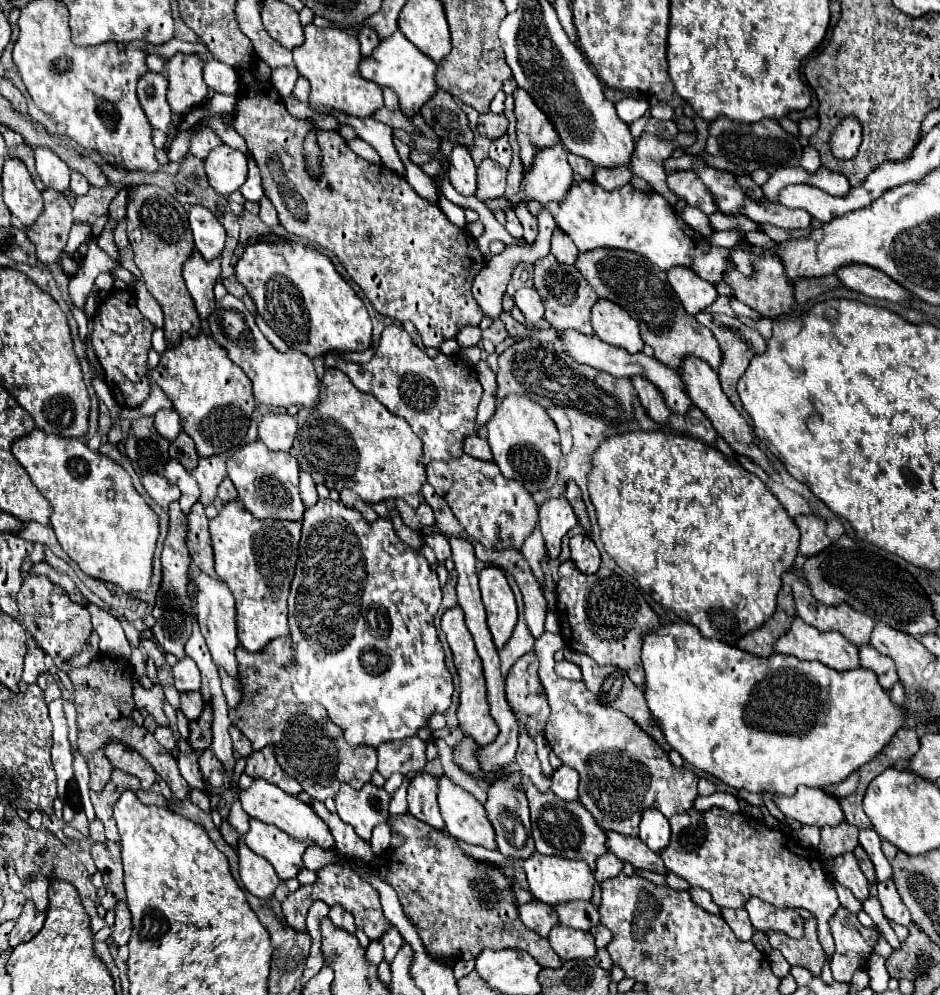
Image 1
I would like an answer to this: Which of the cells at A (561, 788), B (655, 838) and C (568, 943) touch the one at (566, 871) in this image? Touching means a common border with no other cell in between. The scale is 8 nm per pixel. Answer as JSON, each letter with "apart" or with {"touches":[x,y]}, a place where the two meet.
{"A":"apart","B":"apart","C":"apart"}

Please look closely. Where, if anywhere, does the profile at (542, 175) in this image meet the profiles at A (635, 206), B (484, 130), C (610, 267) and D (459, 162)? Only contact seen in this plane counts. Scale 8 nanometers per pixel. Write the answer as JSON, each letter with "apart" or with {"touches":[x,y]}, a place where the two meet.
{"A":{"touches":[564,197]},"B":"apart","C":"apart","D":"apart"}

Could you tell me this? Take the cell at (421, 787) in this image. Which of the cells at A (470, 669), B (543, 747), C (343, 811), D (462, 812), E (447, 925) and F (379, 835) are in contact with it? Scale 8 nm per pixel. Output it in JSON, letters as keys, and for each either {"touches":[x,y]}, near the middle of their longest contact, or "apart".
{"A":"apart","B":"apart","C":"apart","D":{"touches":[438,805]},"E":{"touches":[425,822]},"F":"apart"}

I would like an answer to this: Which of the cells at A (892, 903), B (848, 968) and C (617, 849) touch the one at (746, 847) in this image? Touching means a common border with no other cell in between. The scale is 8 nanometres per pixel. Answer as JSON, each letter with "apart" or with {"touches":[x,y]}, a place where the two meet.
{"A":"apart","B":{"touches":[830,930]},"C":{"touches":[663,861]}}

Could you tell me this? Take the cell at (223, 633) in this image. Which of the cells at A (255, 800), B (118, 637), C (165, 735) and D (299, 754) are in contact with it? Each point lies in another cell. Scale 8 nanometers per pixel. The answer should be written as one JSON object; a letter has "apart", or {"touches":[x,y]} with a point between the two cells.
{"A":"apart","B":"apart","C":"apart","D":{"touches":[236,660]}}

